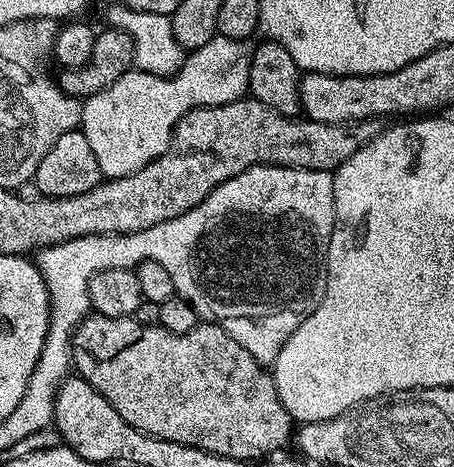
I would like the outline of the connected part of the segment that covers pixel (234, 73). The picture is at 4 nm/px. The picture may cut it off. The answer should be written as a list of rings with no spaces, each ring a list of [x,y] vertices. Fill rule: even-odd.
[[[216,34],[205,45],[190,52],[173,76],[150,74],[147,71],[132,69],[101,93],[93,94],[85,99],[80,108],[79,129],[92,146],[104,178],[120,179],[131,176],[145,165],[151,164],[168,148],[174,127],[179,123],[180,118],[193,108],[216,107],[242,98],[248,92],[252,53],[253,47],[248,40],[226,38],[224,35]]]

